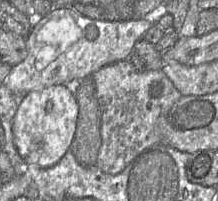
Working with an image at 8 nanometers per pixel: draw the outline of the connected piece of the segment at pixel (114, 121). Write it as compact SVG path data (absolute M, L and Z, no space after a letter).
M129 60L106 65L92 76L101 111L102 142L97 167L107 174L116 175L143 150L161 143L158 121L182 94L161 69L139 72Z

